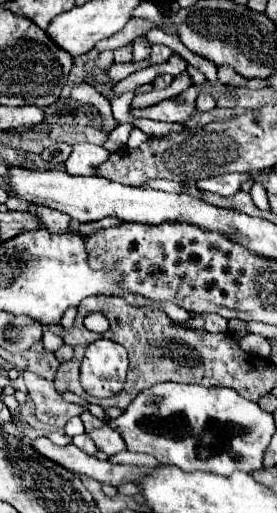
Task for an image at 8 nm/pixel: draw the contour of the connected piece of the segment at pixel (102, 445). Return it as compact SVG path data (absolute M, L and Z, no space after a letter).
M104 425L102 429L96 429L96 431L88 433L88 435L94 439L96 447L98 447L100 451L104 451L108 457L110 457L110 455L116 455L116 453L120 453L120 451L126 451L124 439L122 439L114 429L110 429L108 425Z

